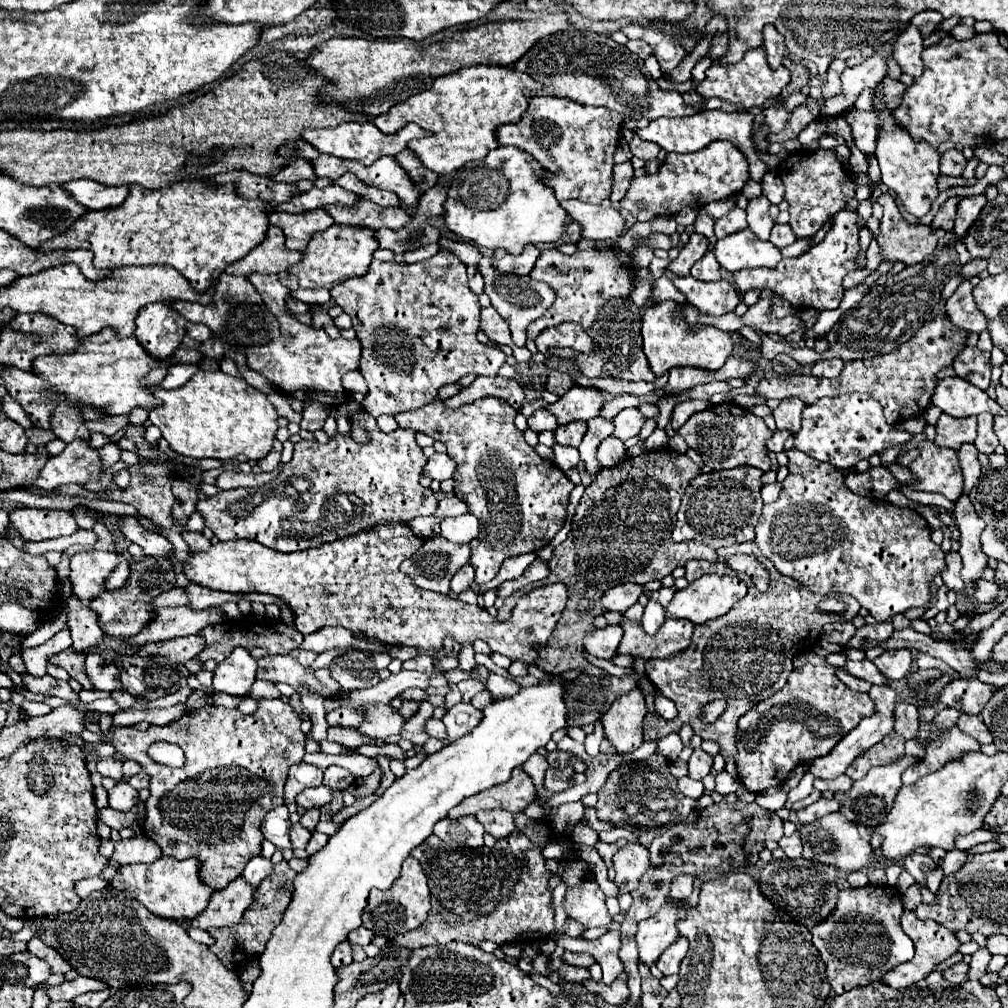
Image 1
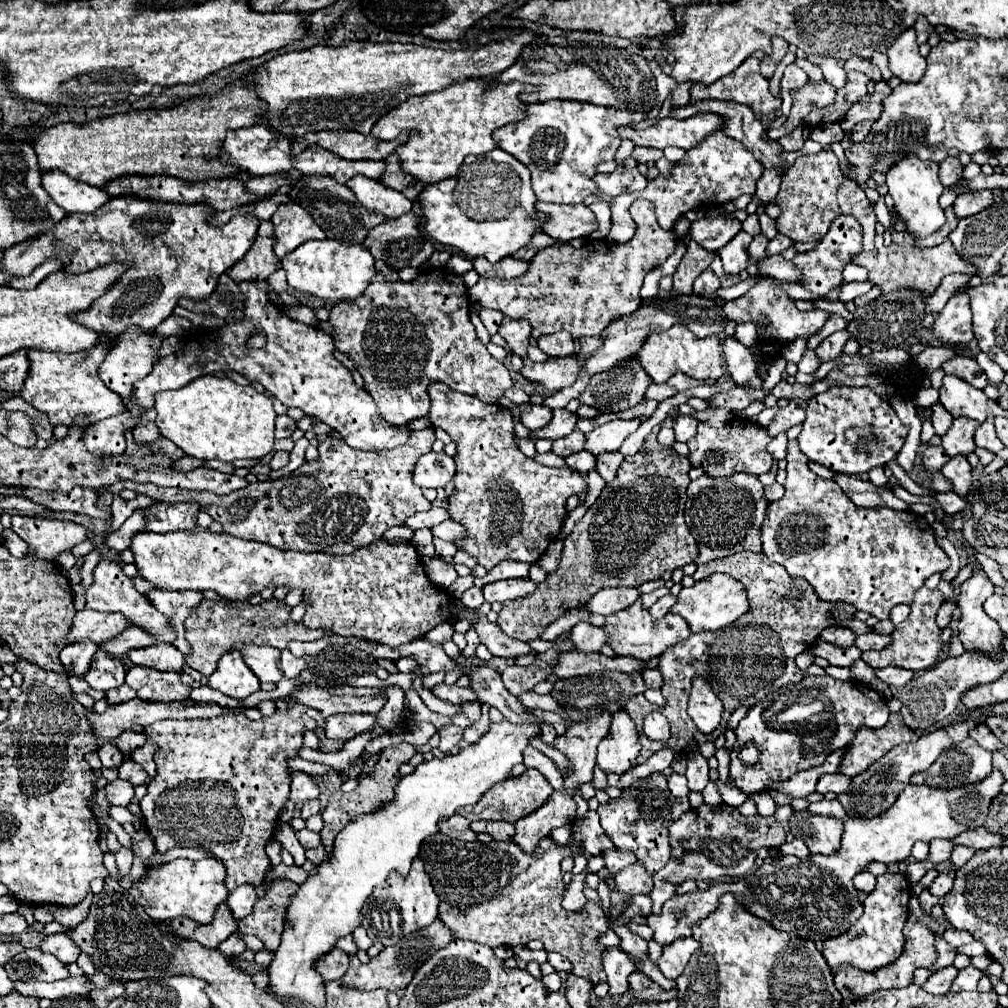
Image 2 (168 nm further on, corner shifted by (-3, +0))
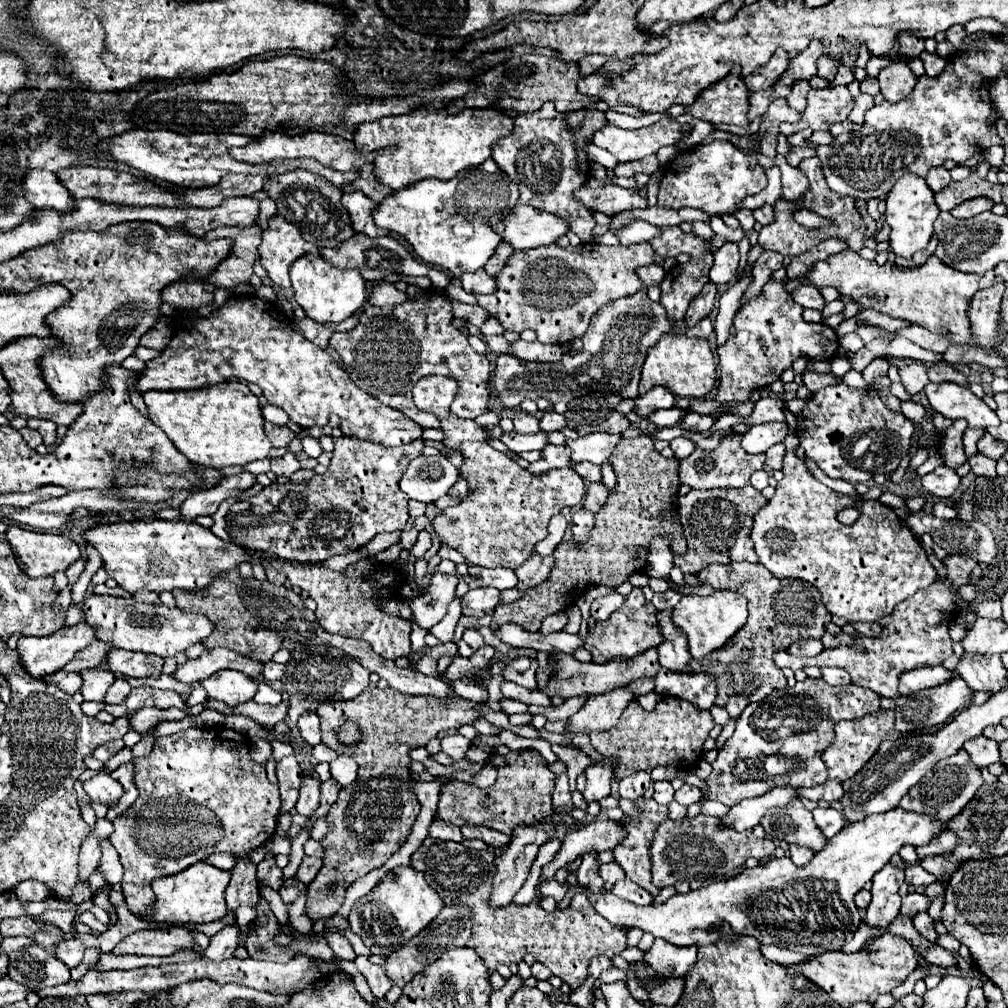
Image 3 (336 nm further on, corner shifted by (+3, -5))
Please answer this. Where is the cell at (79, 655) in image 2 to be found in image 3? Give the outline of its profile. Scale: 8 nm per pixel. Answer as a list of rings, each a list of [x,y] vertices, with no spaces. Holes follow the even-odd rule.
[[[57,670],[57,672],[49,674],[45,680],[57,684],[67,694],[75,694],[81,688],[81,684],[83,684],[79,672],[67,672],[67,670]]]

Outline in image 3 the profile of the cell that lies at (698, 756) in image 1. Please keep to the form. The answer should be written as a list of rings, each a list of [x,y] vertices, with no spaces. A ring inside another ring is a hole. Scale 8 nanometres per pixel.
[[[683,784],[683,786],[675,792],[675,800],[677,800],[679,804],[683,804],[683,806],[689,806],[689,804],[701,800],[701,790],[695,788],[695,786]]]

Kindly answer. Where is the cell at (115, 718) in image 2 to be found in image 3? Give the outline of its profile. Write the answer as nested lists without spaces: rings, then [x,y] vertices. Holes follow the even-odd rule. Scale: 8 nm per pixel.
[[[141,708],[133,714],[127,714],[129,716],[129,724],[131,724],[131,730],[139,732],[139,734],[145,734],[149,732],[153,726],[161,724],[161,722],[177,722],[181,718],[185,718],[185,712],[183,710],[177,710],[177,708],[167,708],[167,710],[159,710],[159,708]]]

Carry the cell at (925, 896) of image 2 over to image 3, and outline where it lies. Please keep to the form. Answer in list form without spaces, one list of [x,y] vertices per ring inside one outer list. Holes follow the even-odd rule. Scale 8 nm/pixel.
[[[927,912],[915,914],[913,924],[915,924],[915,928],[921,932],[923,938],[927,938],[927,940],[931,940],[931,942],[937,940],[937,932],[935,932],[935,928],[933,928],[933,920],[931,920],[931,916],[929,916]]]

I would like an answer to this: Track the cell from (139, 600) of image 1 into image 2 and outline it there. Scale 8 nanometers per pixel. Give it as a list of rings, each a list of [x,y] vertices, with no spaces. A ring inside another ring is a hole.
[[[83,609],[77,611],[77,615],[73,617],[73,627],[63,645],[73,645],[81,641],[103,643],[113,639],[113,635],[117,637],[127,627],[129,625],[121,613],[99,613],[99,611]]]

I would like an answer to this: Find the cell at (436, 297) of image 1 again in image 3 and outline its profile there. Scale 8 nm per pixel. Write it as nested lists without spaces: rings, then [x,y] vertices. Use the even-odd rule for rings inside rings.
[[[427,288],[417,298],[391,308],[365,306],[359,324],[347,332],[335,332],[329,344],[343,358],[343,368],[349,378],[381,404],[399,410],[423,428],[439,428],[433,414],[419,410],[411,400],[411,390],[419,378],[441,374],[457,380],[457,394],[451,412],[461,418],[477,418],[489,412],[493,392],[489,390],[491,364],[479,356],[453,324],[451,300],[445,292]]]

